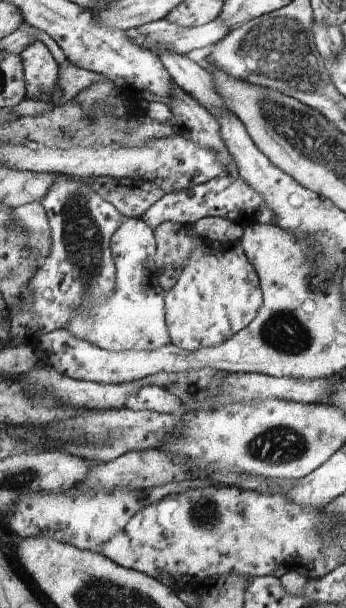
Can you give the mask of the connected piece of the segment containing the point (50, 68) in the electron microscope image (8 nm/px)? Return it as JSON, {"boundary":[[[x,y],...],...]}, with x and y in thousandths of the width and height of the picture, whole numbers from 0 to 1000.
{"boundary":[[[98,66],[61,86],[69,100],[72,145],[92,164],[145,164],[162,151],[171,105],[121,67]]]}

